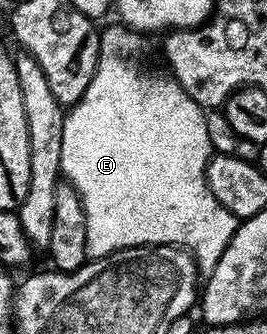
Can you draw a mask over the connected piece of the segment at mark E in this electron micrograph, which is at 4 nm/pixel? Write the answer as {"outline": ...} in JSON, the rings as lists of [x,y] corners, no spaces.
{"outline":[[[114,23],[107,30],[99,33],[99,62],[95,68],[93,79],[80,101],[70,106],[65,116],[65,131],[61,143],[61,167],[62,176],[74,185],[75,190],[81,195],[81,203],[85,207],[85,223],[87,224],[87,256],[107,257],[116,253],[118,249],[132,249],[138,245],[177,245],[187,250],[188,254],[194,256],[195,263],[199,267],[200,274],[209,275],[217,267],[225,247],[233,239],[237,228],[237,219],[217,199],[213,199],[213,191],[209,191],[207,182],[207,164],[210,163],[213,150],[209,143],[209,131],[205,131],[207,113],[198,104],[196,98],[190,97],[188,93],[170,76],[154,77],[151,73],[142,73],[129,58],[139,49],[140,34],[135,30],[124,27],[122,24]]]}

